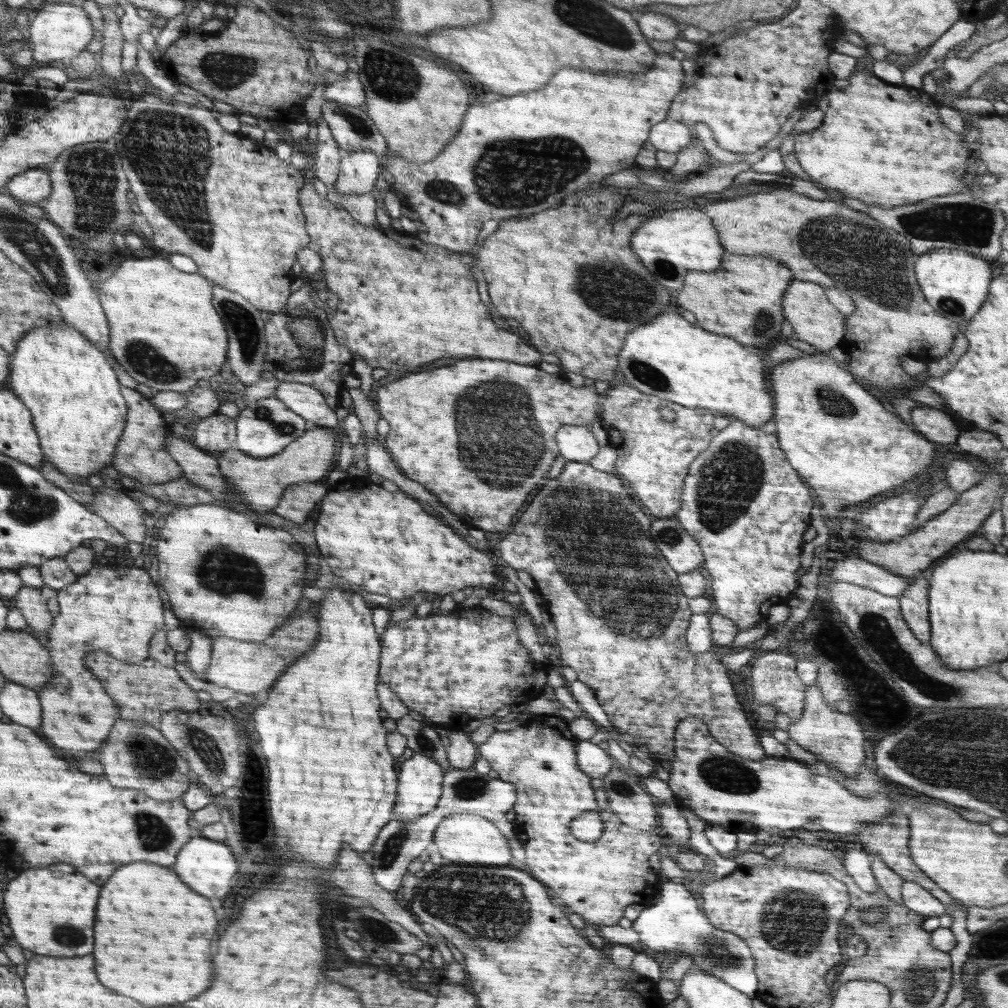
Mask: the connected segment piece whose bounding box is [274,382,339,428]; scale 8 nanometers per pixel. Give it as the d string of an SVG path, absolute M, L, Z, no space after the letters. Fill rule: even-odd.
M280 382L274 398L289 406L298 416L305 417L309 426L339 427L336 411L326 404L318 390L308 384Z

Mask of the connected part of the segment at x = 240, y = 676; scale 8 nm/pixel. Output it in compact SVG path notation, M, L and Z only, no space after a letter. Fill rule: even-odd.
M298 616L282 628L282 632L274 632L270 640L252 642L236 640L226 636L212 638L212 655L210 667L206 671L204 680L226 688L232 688L239 696L256 694L260 690L270 690L280 674L296 662L302 654L306 654L318 638L318 620L314 616Z

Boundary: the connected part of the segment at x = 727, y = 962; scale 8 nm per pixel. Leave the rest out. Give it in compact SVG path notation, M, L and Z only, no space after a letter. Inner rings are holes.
M666 882L661 888L659 899L642 909L632 928L638 933L640 942L658 952L676 952L689 954L694 968L703 970L732 988L751 998L756 998L760 990L760 980L755 972L755 958L746 941L733 932L718 929L707 914L698 908L696 898L682 886Z

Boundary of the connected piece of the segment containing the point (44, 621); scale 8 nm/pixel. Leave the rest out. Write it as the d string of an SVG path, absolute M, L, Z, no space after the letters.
M23 583L23 587L18 591L14 600L16 600L16 608L21 610L27 626L35 628L33 630L35 634L48 636L53 617L48 611L47 599L42 595L41 589L34 589Z

